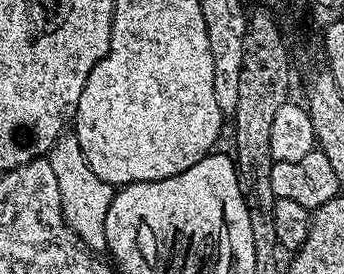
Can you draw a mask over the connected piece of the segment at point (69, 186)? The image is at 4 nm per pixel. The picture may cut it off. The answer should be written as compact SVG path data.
M63 135L52 150L52 160L56 171L56 183L62 185L62 214L72 227L72 231L91 251L102 251L106 247L104 235L104 219L108 215L108 207L112 203L115 186L104 183L88 167L84 155L78 152L78 141L72 135Z

